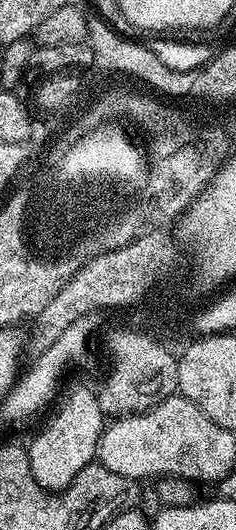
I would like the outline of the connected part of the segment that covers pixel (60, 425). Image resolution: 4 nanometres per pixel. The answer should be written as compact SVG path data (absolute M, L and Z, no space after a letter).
M76 388L64 400L64 405L52 416L52 421L37 434L32 440L32 445L27 445L26 455L30 462L30 470L38 482L47 492L60 492L82 474L82 470L88 464L97 459L96 451L100 445L100 436L104 433L106 427L106 417L102 406L98 406L98 398L93 389Z

